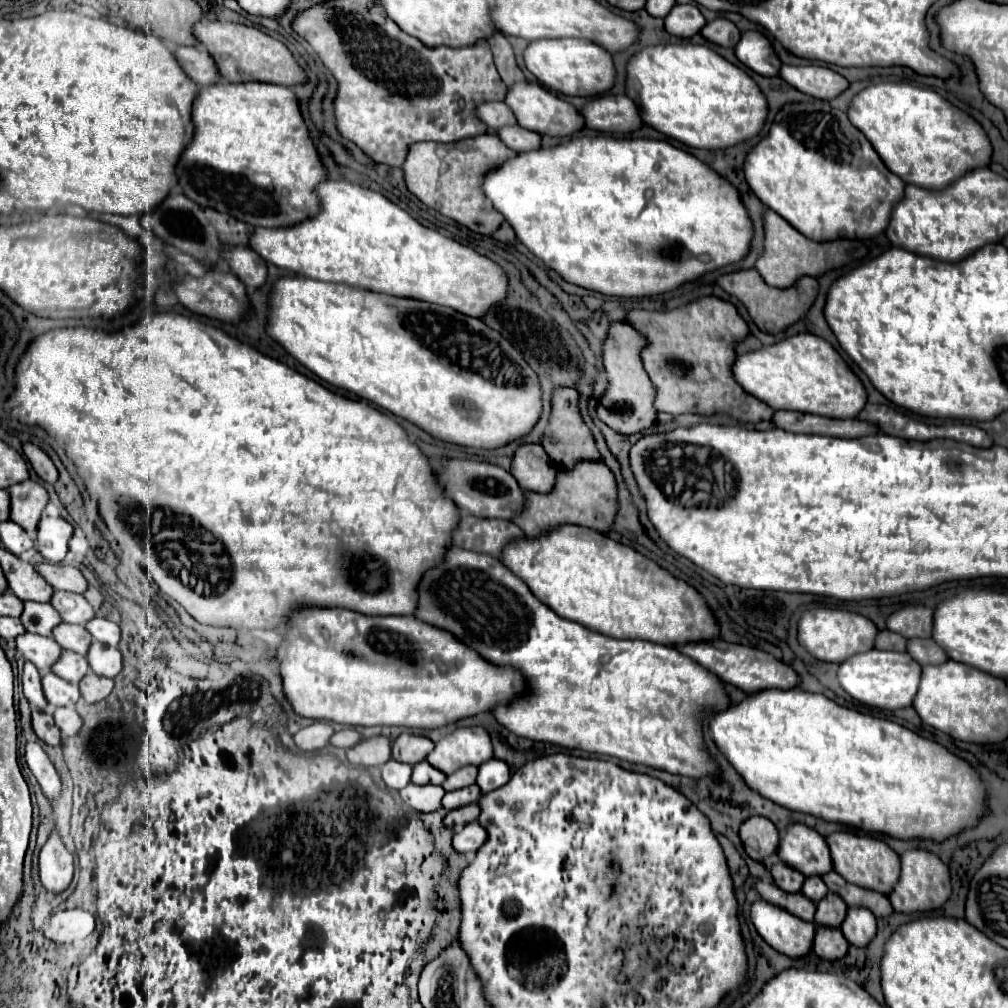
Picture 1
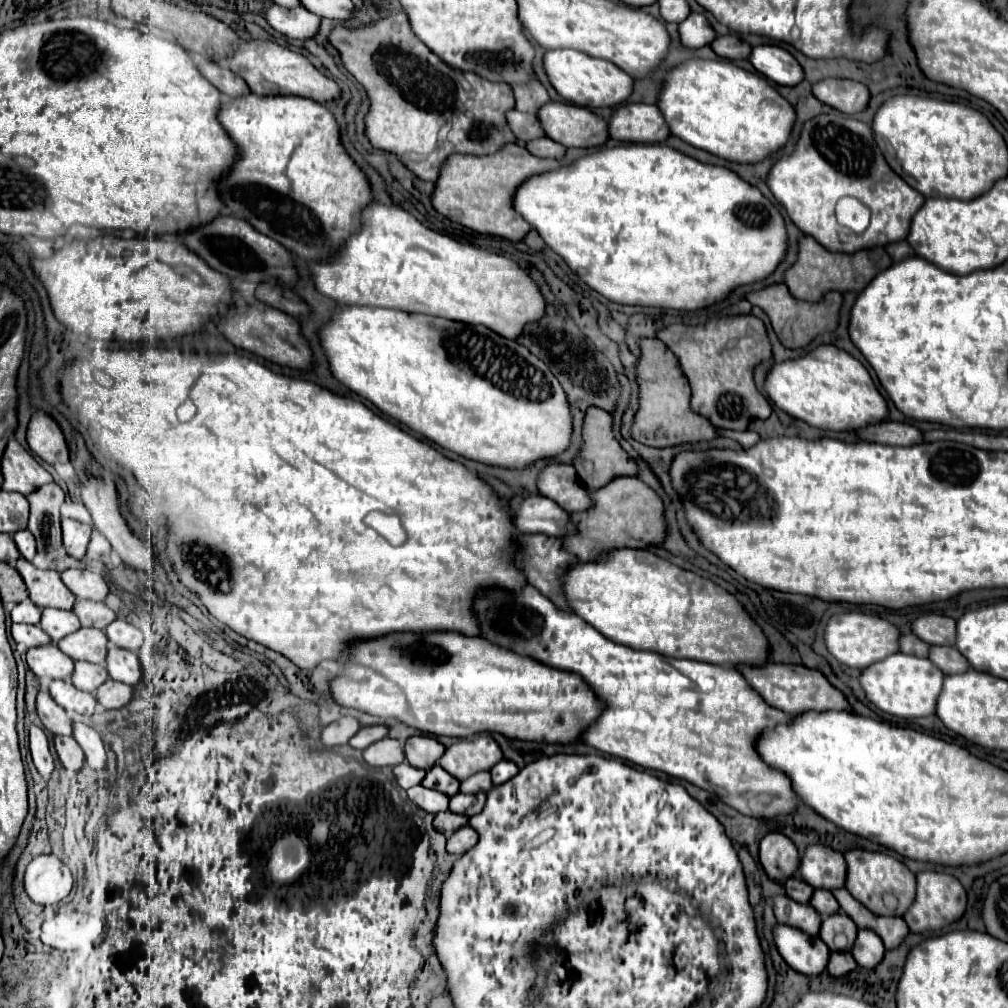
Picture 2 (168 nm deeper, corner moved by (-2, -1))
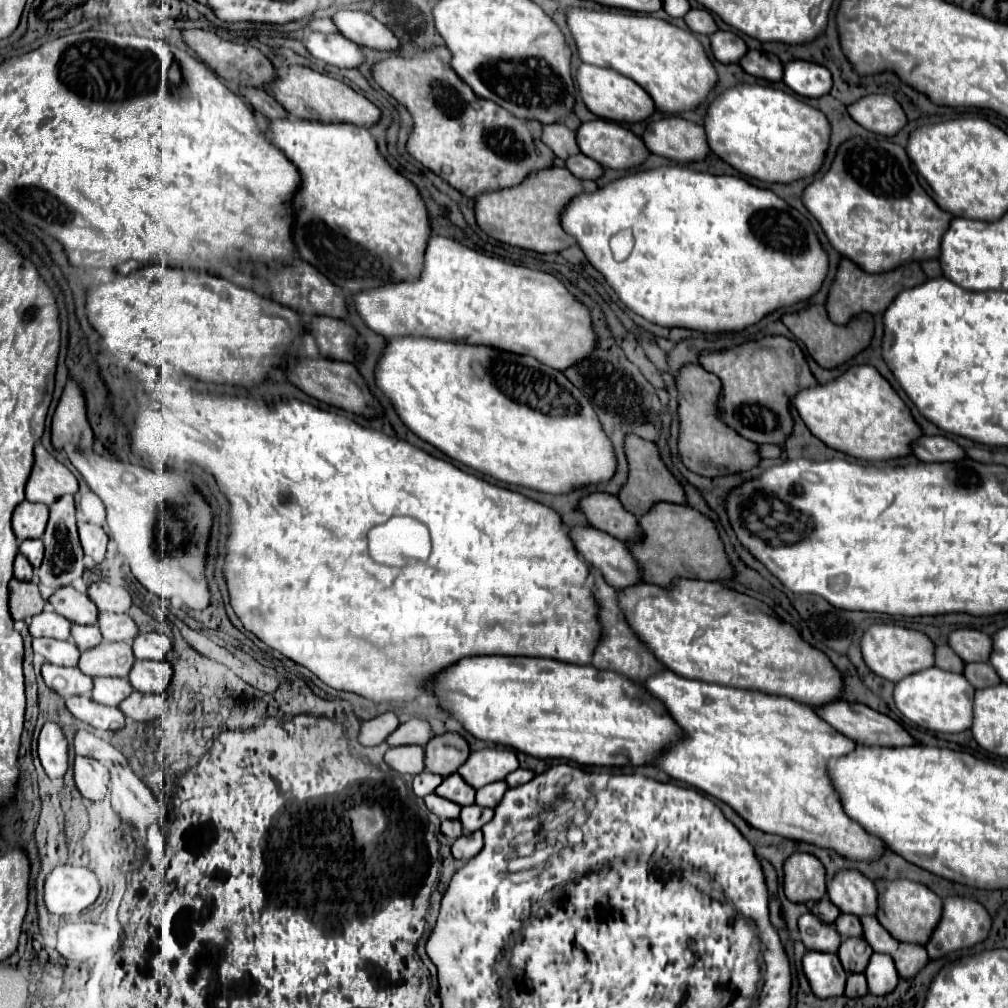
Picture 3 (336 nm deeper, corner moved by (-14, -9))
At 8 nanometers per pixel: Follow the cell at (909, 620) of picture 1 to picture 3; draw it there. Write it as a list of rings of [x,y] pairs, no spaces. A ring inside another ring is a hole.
[[[953,629],[947,643],[965,663],[987,661],[987,653],[991,651],[989,635],[975,629]]]

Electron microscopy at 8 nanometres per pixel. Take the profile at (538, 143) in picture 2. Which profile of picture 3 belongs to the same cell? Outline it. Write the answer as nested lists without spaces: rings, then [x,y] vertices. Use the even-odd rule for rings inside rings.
[[[583,153],[571,155],[565,159],[565,167],[579,179],[597,179],[601,175],[601,165]]]

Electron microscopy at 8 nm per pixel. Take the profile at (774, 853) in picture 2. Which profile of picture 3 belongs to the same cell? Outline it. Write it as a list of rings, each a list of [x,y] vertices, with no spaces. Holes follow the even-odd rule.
[[[793,853],[783,863],[783,891],[789,901],[819,901],[825,895],[825,869],[811,853]]]

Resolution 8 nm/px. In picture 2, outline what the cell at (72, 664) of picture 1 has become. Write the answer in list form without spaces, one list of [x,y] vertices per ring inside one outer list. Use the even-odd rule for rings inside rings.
[[[77,661],[75,663],[75,673],[71,677],[73,685],[81,691],[87,693],[95,693],[99,689],[99,685],[103,685],[107,681],[107,669],[101,665],[93,665],[87,661]]]

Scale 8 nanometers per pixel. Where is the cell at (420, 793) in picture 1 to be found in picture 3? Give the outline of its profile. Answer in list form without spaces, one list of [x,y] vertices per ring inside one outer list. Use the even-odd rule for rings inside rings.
[[[435,793],[425,797],[425,805],[439,819],[459,819],[459,813],[461,813],[461,807],[457,803],[451,803],[449,799],[443,799],[443,797],[435,795]]]

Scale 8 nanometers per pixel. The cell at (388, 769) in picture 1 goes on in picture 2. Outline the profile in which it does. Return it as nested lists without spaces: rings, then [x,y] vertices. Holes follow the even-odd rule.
[[[407,761],[401,763],[401,765],[397,765],[397,767],[393,767],[393,773],[395,773],[395,777],[397,777],[397,783],[399,783],[403,789],[409,789],[409,787],[413,787],[413,785],[419,785],[419,783],[423,781],[423,777],[427,775],[427,771],[415,769],[415,767],[411,767]]]

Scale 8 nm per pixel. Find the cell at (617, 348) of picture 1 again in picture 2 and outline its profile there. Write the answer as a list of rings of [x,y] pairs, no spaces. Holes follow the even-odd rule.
[[[641,339],[641,359],[637,365],[639,375],[639,401],[641,409],[635,417],[633,439],[649,447],[673,447],[695,441],[711,441],[717,435],[717,429],[707,421],[707,417],[691,409],[691,387],[683,371],[679,369],[677,357],[671,349],[659,339]]]

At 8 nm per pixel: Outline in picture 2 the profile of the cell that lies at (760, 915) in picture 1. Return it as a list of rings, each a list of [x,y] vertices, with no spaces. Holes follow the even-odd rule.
[[[777,925],[773,933],[777,949],[791,969],[807,977],[815,977],[825,971],[831,951],[819,937],[811,937],[787,925]]]

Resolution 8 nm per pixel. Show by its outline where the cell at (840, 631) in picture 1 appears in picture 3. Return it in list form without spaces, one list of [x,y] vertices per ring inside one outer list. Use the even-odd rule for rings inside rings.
[[[877,623],[877,625],[871,625],[863,633],[859,647],[861,647],[861,655],[863,655],[865,665],[875,675],[889,679],[889,681],[899,681],[899,679],[907,677],[909,673],[933,667],[933,643],[931,643],[931,639],[919,631],[913,631],[913,629]]]

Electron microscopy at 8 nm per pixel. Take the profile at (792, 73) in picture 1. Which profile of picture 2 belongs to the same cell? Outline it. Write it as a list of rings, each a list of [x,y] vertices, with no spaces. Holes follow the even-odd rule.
[[[823,79],[813,85],[813,93],[825,105],[847,115],[863,111],[871,99],[871,93],[863,83],[849,79]]]

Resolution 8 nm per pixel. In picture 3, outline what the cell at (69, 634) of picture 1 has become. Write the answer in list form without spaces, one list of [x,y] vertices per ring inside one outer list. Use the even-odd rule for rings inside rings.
[[[103,641],[81,653],[79,669],[89,677],[127,677],[133,663],[135,657],[129,643]]]

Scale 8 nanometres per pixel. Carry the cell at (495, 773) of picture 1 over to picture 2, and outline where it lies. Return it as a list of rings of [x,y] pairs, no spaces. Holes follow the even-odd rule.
[[[503,759],[503,761],[499,761],[497,765],[493,765],[493,769],[491,769],[491,775],[493,775],[493,785],[501,785],[501,783],[505,783],[505,781],[509,781],[511,777],[515,777],[517,773],[519,773],[517,765],[515,765],[513,761]]]

